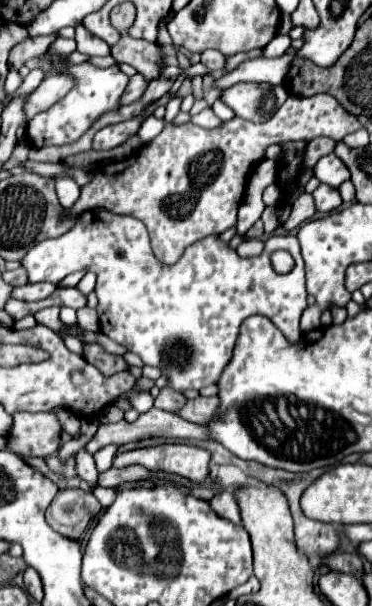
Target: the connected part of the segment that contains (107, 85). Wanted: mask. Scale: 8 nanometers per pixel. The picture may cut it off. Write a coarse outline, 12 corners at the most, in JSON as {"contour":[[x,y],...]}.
{"contour":[[89,63],[79,81],[27,123],[35,149],[69,145],[121,107],[129,77]]}

